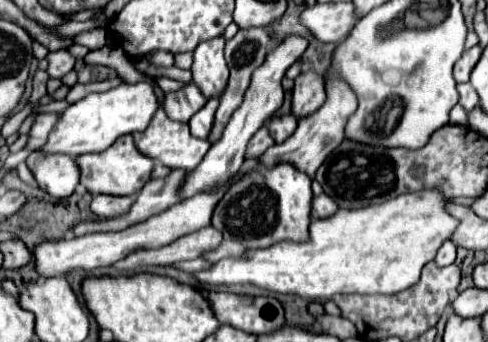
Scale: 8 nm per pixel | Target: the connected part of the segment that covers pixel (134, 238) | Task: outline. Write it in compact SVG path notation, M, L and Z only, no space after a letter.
M225 186L217 190L217 194L199 194L197 198L189 198L189 202L179 202L165 212L157 214L155 218L149 218L137 226L129 226L121 232L101 232L101 234L87 234L81 238L71 240L59 240L59 242L41 242L33 248L35 254L35 268L39 278L53 278L53 276L67 276L75 270L95 270L99 266L111 266L113 262L145 248L157 248L167 242L173 242L189 232L197 232L209 224L209 218L213 214L213 206L217 200L221 200L221 194L225 192Z

